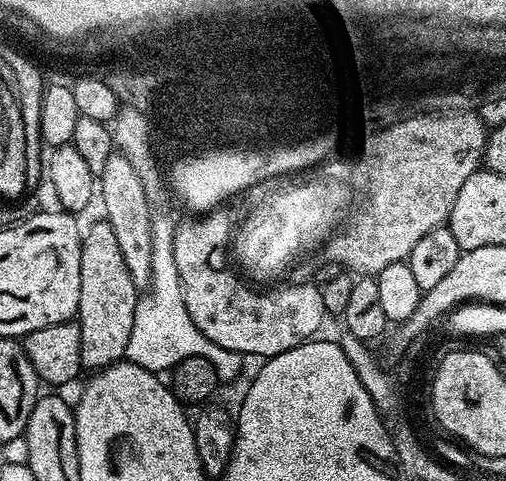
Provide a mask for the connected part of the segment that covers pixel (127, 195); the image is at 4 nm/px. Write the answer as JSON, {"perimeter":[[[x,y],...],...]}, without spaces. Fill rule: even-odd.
{"perimeter":[[[114,152],[107,160],[107,168],[99,175],[99,202],[105,205],[104,217],[115,228],[115,240],[119,240],[119,252],[127,260],[131,280],[138,288],[148,287],[151,276],[151,222],[149,201],[145,196],[139,176],[124,154]]]}

